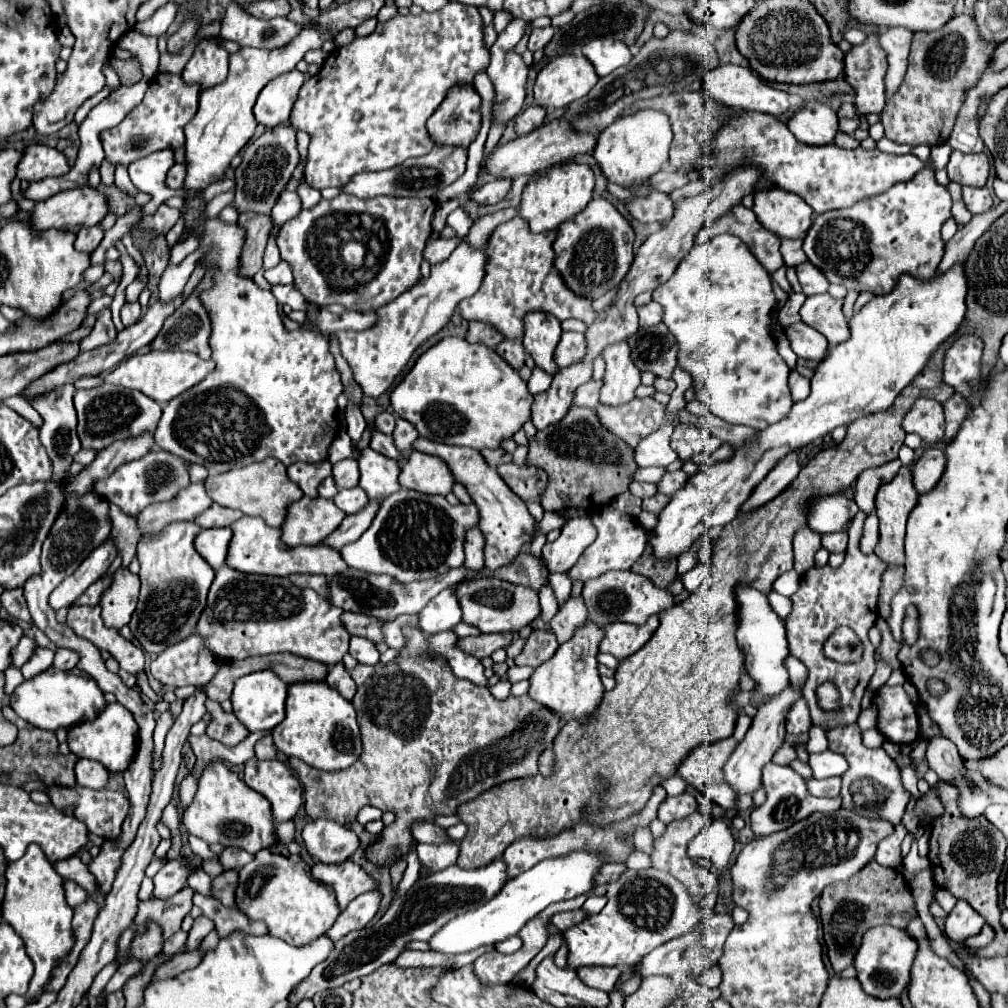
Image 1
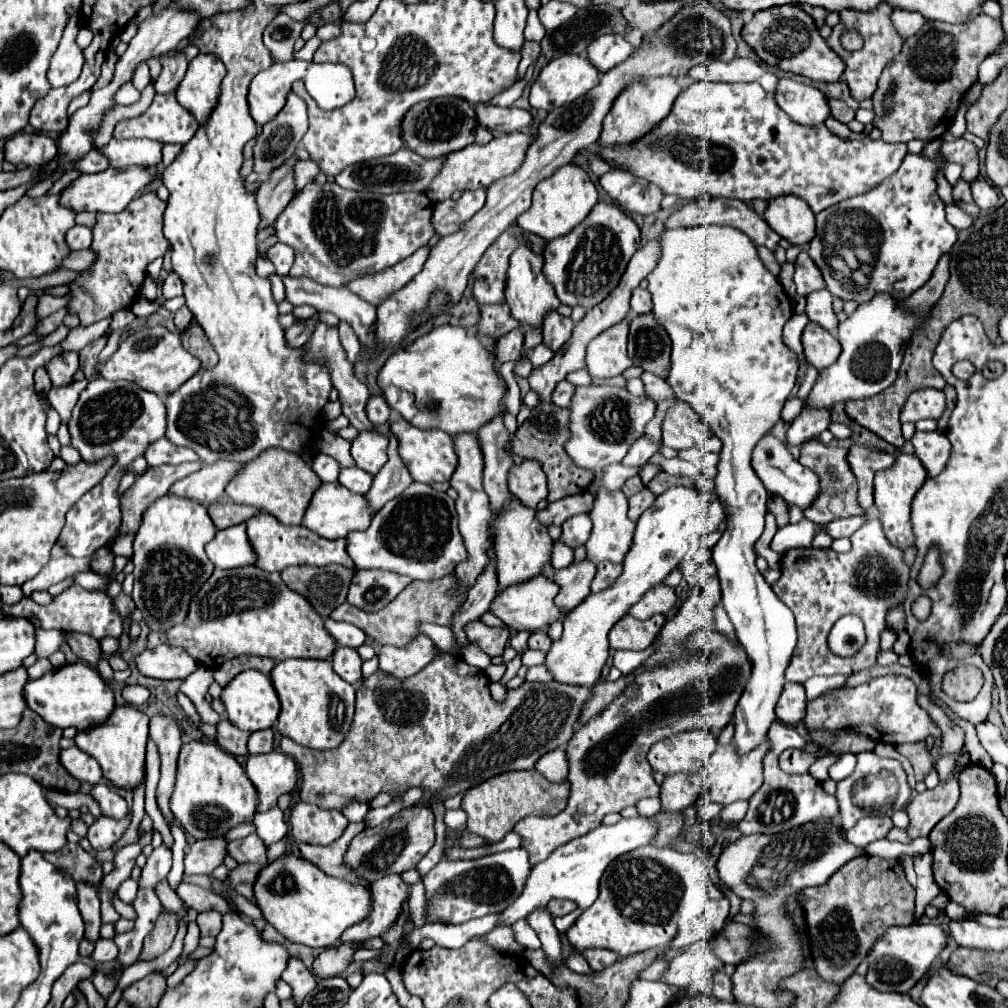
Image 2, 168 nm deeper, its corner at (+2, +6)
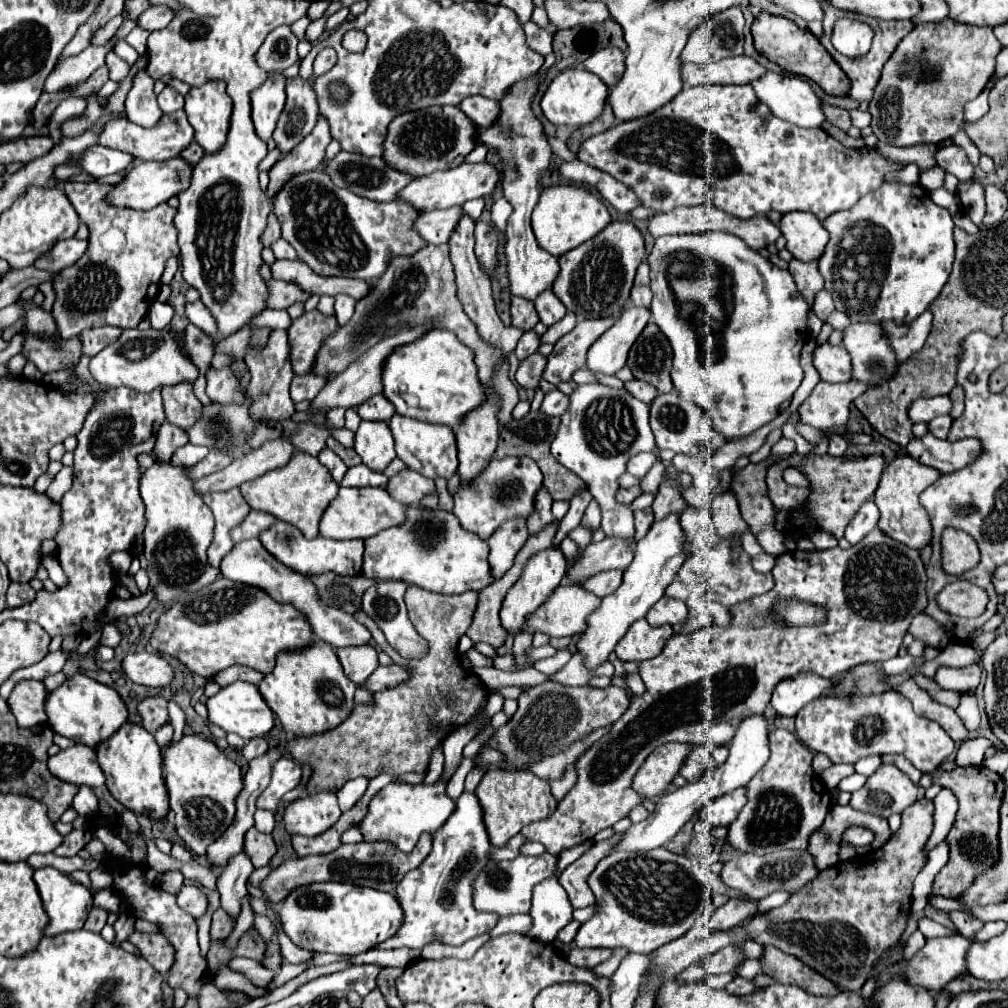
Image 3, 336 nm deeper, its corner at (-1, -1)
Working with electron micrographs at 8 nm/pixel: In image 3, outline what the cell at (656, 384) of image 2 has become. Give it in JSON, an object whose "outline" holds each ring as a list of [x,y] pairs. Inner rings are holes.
{"outline":[[[629,380],[629,382],[625,382],[625,388],[645,404],[651,404],[651,400],[655,400],[655,396],[659,394],[655,386],[651,386],[643,380]]]}

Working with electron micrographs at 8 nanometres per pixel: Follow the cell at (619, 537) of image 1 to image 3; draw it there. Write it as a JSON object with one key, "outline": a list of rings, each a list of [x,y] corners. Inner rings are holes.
{"outline":[[[581,384],[575,388],[575,392],[569,396],[569,406],[565,410],[565,422],[561,418],[561,428],[551,444],[551,454],[563,464],[567,466],[571,472],[575,472],[589,488],[589,492],[593,494],[593,498],[599,502],[601,512],[603,512],[603,520],[601,520],[601,528],[605,530],[607,536],[625,536],[625,540],[633,542],[633,512],[629,510],[629,506],[619,504],[615,500],[615,492],[619,490],[617,478],[625,472],[625,464],[629,460],[629,456],[639,454],[639,452],[651,452],[655,450],[655,440],[653,440],[653,432],[649,426],[649,406],[641,400],[635,400],[625,388],[609,388],[603,384]]]}

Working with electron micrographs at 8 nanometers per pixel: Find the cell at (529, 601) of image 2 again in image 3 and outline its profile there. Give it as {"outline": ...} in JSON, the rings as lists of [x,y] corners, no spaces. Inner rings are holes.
{"outline":[[[563,582],[559,592],[535,612],[535,632],[543,632],[547,636],[579,636],[587,628],[587,616],[597,610],[601,598],[587,592],[583,586]]]}

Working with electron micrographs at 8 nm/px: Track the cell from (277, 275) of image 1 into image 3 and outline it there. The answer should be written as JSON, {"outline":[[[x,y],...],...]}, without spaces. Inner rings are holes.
{"outline":[[[279,238],[277,242],[271,244],[271,250],[275,254],[275,258],[289,258],[289,260],[297,260],[297,252],[293,250],[293,246],[289,242],[285,242],[283,238]]]}

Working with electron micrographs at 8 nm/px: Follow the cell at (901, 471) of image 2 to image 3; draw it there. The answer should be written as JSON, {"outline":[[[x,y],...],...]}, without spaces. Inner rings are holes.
{"outline":[[[901,456],[901,458],[895,458],[893,462],[889,462],[881,474],[881,482],[875,492],[875,504],[881,512],[879,528],[887,536],[907,544],[909,548],[921,550],[923,546],[927,546],[931,542],[933,528],[931,528],[931,520],[929,520],[927,510],[919,502],[919,494],[927,486],[931,486],[939,476],[941,474],[935,468],[923,466],[917,460],[911,460],[911,456]]]}

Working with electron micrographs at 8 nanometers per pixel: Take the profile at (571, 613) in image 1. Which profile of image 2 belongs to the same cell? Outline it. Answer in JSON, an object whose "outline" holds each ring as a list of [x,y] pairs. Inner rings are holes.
{"outline":[[[586,559],[582,563],[572,563],[570,567],[554,573],[554,581],[560,587],[556,595],[556,605],[564,613],[570,613],[574,607],[578,607],[584,601],[584,597],[590,595],[590,583],[594,573],[596,573],[596,565],[592,565]]]}

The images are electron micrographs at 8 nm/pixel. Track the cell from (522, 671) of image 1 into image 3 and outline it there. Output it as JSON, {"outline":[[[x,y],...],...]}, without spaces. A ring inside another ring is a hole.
{"outline":[[[559,650],[553,658],[543,658],[543,660],[537,660],[533,666],[539,670],[539,672],[545,672],[545,674],[555,674],[557,670],[561,670],[571,658],[571,652],[569,650]]]}

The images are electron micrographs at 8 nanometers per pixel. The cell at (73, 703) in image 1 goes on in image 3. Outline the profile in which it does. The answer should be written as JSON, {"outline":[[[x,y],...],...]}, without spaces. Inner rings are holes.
{"outline":[[[83,674],[67,678],[65,684],[61,684],[55,692],[51,692],[47,698],[45,710],[53,732],[65,738],[71,738],[75,742],[87,744],[91,748],[99,746],[109,736],[113,736],[127,722],[127,716],[129,716],[123,698],[113,688]]]}

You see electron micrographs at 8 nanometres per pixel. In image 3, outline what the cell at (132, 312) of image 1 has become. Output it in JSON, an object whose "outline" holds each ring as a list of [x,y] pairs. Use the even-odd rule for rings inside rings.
{"outline":[[[91,328],[87,332],[81,332],[79,334],[79,340],[81,340],[81,350],[85,356],[93,358],[97,352],[101,352],[105,348],[105,344],[111,344],[111,340],[117,340],[119,338],[119,328]]]}

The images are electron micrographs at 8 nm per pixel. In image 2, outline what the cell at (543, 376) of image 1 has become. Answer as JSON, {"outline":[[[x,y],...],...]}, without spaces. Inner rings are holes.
{"outline":[[[538,345],[538,347],[534,347],[534,349],[528,349],[526,351],[526,359],[532,363],[532,367],[534,369],[538,369],[538,367],[542,367],[542,365],[546,365],[550,359],[552,359],[552,351],[546,347],[546,345]]]}

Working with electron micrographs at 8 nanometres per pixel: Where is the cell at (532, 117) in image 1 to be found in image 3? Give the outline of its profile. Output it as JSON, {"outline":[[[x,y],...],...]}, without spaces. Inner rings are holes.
{"outline":[[[467,96],[459,108],[467,114],[467,118],[475,124],[475,126],[487,126],[491,124],[491,120],[495,120],[495,116],[499,114],[499,104],[495,100],[489,100],[485,96]]]}

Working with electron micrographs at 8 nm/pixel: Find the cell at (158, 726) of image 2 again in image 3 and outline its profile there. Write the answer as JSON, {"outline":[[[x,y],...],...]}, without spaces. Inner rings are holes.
{"outline":[[[151,696],[151,698],[143,698],[137,704],[137,710],[141,714],[141,726],[145,730],[157,730],[159,726],[163,726],[169,720],[167,714],[167,700],[159,698],[159,696]]]}

